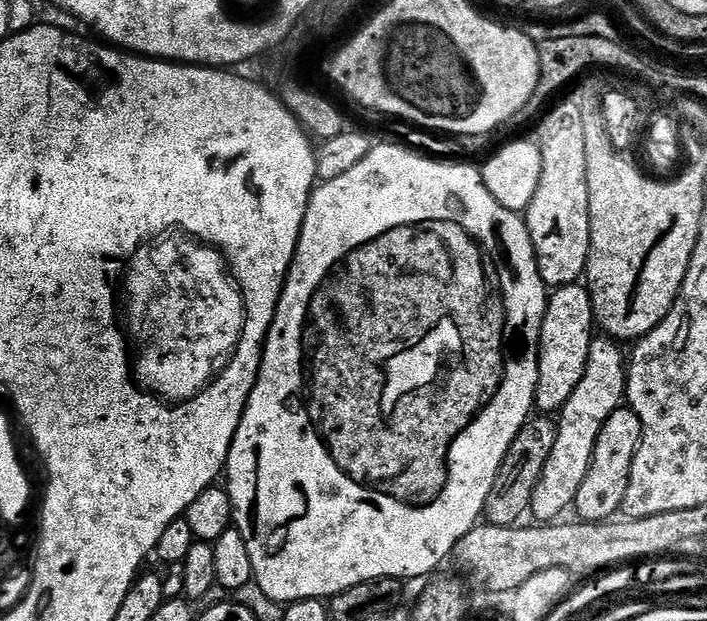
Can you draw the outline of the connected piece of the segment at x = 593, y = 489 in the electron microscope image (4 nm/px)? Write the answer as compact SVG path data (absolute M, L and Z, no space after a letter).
M627 406L616 408L601 428L594 446L589 472L578 490L574 512L584 522L607 522L624 507L626 486L634 462L634 454L640 445L640 419Z

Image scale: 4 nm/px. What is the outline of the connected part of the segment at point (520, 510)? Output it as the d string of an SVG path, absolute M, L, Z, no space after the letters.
M540 414L529 419L528 423L518 430L498 474L494 478L494 486L490 486L490 494L486 498L483 519L490 524L511 528L519 525L520 520L529 511L534 490L543 474L547 459L555 444L557 421L547 415Z

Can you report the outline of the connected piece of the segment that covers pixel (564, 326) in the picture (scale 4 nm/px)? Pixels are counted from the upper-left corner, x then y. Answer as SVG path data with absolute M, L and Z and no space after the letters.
M583 283L567 284L549 295L540 335L540 373L536 387L536 408L541 413L559 413L567 399L574 394L587 368L587 358L594 339L592 328L592 296Z

